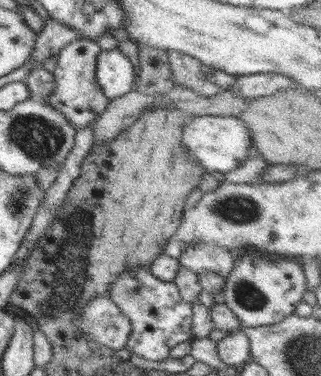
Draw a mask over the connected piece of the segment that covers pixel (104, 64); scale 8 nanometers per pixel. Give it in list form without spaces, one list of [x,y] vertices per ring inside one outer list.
[[[101,50],[96,59],[96,80],[109,100],[134,89],[133,63],[119,50]]]

